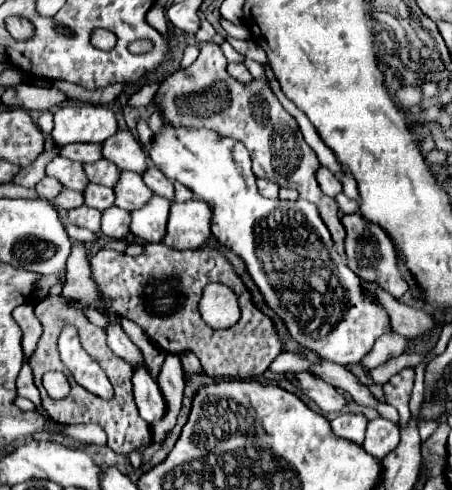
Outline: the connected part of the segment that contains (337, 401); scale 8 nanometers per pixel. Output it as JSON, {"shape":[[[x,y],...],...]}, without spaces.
{"shape":[[[299,372],[297,374],[299,380],[299,388],[305,396],[309,396],[323,412],[339,412],[347,406],[347,400],[343,394],[339,394],[331,384],[323,382],[321,378],[313,376],[313,374],[305,374]]]}

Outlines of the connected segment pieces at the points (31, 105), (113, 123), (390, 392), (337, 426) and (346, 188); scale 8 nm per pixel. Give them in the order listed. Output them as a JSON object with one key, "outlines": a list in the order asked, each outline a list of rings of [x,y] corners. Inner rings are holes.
{"outlines":[[[[21,82],[17,86],[7,88],[7,96],[3,96],[5,106],[11,108],[25,108],[25,110],[51,110],[53,106],[59,106],[67,102],[69,96],[55,88],[55,86],[33,86],[29,82]]],[[[61,106],[55,112],[55,128],[51,132],[57,144],[91,142],[101,144],[117,132],[117,120],[107,106]]],[[[403,368],[387,384],[383,384],[385,402],[399,410],[401,426],[407,426],[409,418],[411,418],[411,414],[409,414],[409,396],[411,396],[411,390],[413,390],[413,380],[415,380],[415,370],[413,368]]],[[[339,414],[331,420],[331,428],[339,438],[351,440],[355,444],[363,444],[367,418],[363,414]]],[[[349,172],[337,174],[337,176],[339,176],[341,184],[343,184],[343,192],[345,192],[349,198],[353,198],[353,200],[359,200],[359,190],[357,190],[357,182],[355,182],[355,178],[353,178]]]]}

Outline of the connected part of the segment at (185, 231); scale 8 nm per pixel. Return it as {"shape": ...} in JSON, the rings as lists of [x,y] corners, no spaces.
{"shape":[[[201,200],[173,202],[163,244],[175,250],[201,248],[211,236],[211,210]]]}

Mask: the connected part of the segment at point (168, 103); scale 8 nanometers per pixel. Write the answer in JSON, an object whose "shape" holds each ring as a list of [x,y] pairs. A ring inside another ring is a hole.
{"shape":[[[207,42],[201,46],[201,54],[189,68],[175,72],[161,82],[153,104],[163,112],[169,126],[209,128],[221,136],[231,136],[243,142],[251,152],[255,176],[277,182],[283,188],[293,188],[303,200],[313,202],[331,232],[337,252],[345,258],[345,228],[337,214],[337,202],[325,196],[315,180],[319,160],[303,140],[295,118],[283,110],[265,78],[251,80],[249,84],[235,80],[227,72],[227,60],[219,44]]]}

